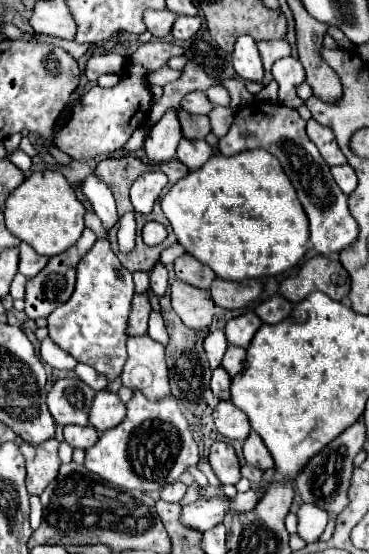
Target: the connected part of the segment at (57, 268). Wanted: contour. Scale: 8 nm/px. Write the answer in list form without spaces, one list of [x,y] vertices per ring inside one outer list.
[[[85,229],[83,235],[81,235],[81,239],[79,239],[73,247],[69,247],[69,249],[67,249],[65,253],[61,253],[61,255],[51,257],[49,263],[45,265],[45,269],[27,281],[27,287],[25,287],[25,313],[27,313],[27,317],[31,317],[31,319],[47,317],[55,307],[63,305],[63,303],[73,295],[73,287],[75,287],[75,267],[77,267],[79,259],[93,247],[95,241],[97,241],[95,233],[93,233],[91,229]]]

